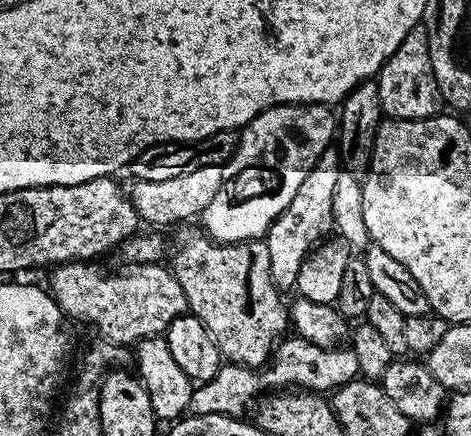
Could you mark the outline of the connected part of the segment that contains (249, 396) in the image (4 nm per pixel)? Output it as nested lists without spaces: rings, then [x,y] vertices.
[[[287,338],[274,349],[269,363],[263,368],[247,368],[244,364],[233,364],[230,362],[222,365],[214,378],[204,381],[196,387],[193,398],[190,399],[188,411],[196,416],[207,413],[225,413],[227,416],[239,418],[246,415],[247,407],[251,403],[252,407],[256,403],[257,398],[262,397],[268,390],[279,390],[284,386],[294,386],[299,390],[331,394],[334,393],[335,389],[345,386],[359,375],[357,357],[351,346],[322,348],[321,346],[313,346],[313,342],[305,342],[298,338]]]

